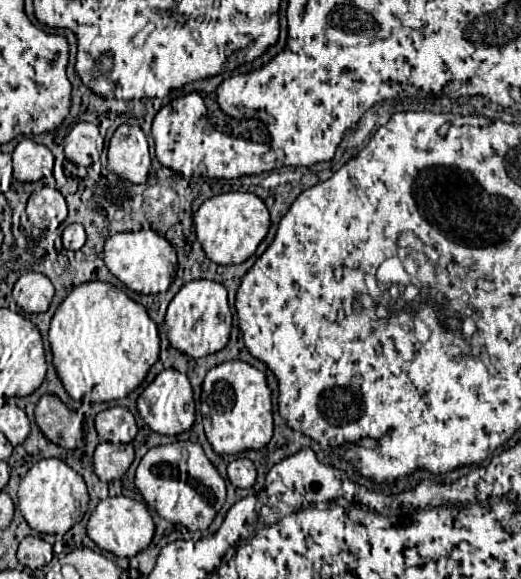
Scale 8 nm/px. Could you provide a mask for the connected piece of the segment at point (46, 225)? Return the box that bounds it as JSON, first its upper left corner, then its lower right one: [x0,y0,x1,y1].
[27,186,67,231]

